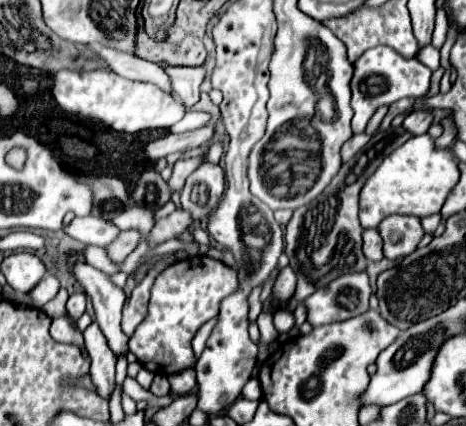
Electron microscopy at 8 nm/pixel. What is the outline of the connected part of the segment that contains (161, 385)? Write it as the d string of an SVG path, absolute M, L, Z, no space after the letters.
M155 375L153 385L151 385L149 391L151 391L153 395L157 395L157 397L169 395L169 381L167 381L167 377L165 377L165 375Z

